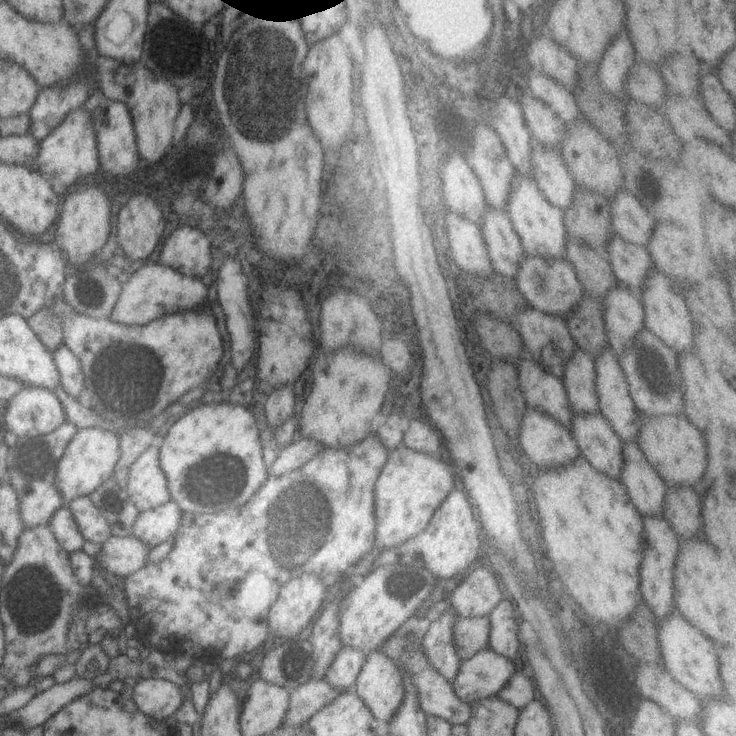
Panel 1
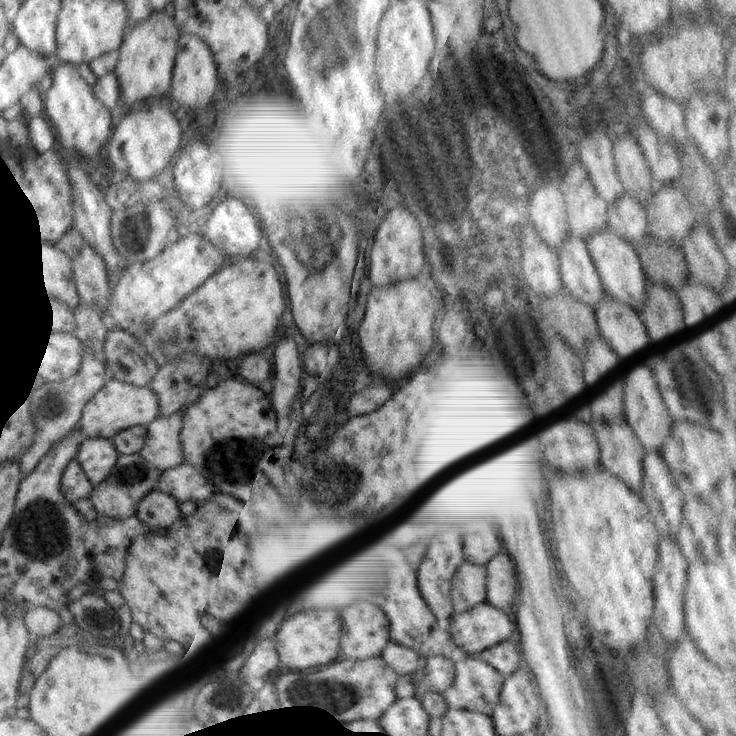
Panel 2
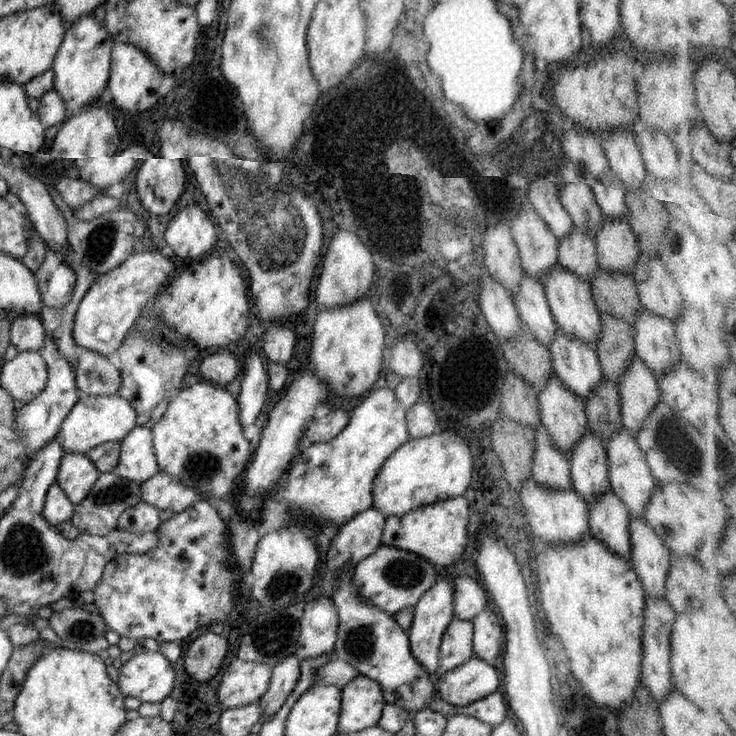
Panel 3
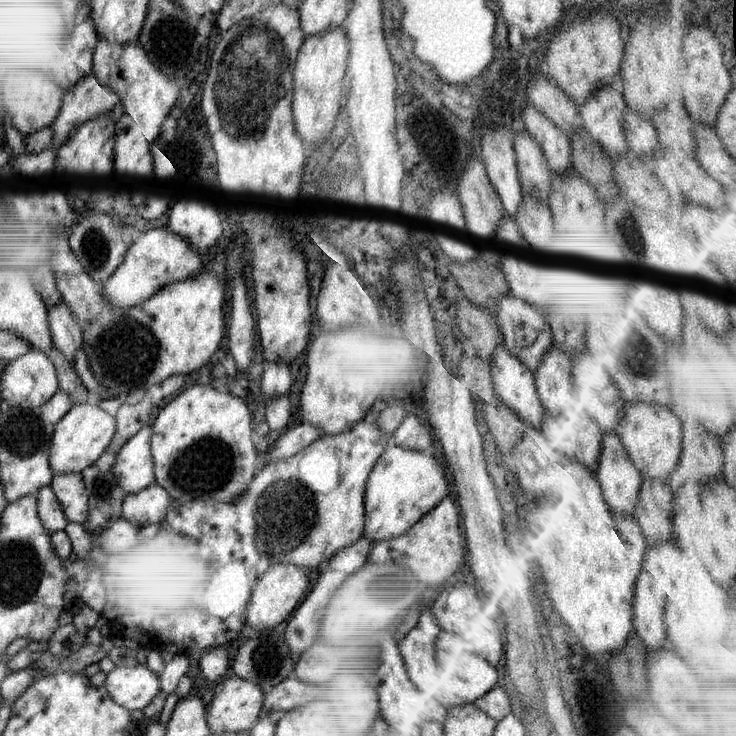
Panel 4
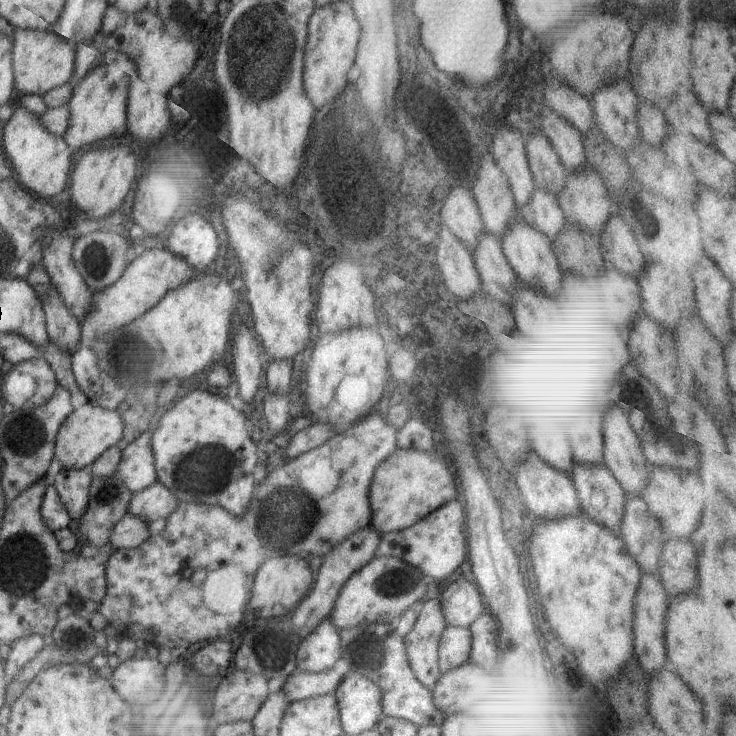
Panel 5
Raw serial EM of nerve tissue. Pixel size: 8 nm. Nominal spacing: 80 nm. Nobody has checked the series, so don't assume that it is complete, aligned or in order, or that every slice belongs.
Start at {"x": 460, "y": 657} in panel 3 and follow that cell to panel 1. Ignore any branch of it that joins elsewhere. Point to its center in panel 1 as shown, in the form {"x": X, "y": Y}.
{"x": 471, "y": 636}

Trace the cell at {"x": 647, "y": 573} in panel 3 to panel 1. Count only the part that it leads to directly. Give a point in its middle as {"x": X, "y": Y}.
{"x": 646, "y": 490}

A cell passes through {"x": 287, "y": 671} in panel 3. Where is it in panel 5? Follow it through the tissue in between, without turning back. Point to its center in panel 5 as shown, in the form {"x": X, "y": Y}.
{"x": 266, "y": 724}

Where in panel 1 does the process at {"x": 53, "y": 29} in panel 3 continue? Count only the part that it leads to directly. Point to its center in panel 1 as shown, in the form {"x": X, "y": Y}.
{"x": 7, "y": 90}

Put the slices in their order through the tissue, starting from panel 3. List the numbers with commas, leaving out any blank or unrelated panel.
3, 2, 5, 4, 1

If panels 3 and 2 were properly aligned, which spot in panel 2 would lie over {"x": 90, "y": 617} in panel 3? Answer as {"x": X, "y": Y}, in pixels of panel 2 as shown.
{"x": 113, "y": 607}

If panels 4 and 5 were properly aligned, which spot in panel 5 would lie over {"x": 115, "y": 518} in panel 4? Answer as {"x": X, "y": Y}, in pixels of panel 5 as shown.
{"x": 118, "y": 516}

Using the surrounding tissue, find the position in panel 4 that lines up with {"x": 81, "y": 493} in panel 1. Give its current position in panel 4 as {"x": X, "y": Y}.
{"x": 68, "y": 473}

